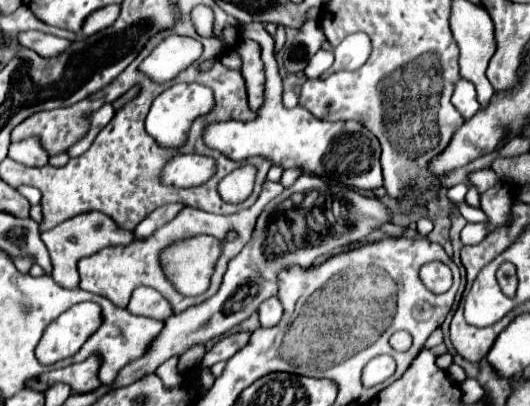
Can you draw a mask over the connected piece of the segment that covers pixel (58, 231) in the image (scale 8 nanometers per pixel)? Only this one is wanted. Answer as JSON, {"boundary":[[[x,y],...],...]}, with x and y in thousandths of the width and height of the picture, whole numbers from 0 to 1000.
{"boundary":[[[192,522],[151,527],[102,557],[98,567],[79,571],[79,591],[83,591],[83,601],[94,621],[94,640],[98,640],[98,685],[102,685],[102,695],[113,695],[113,704],[132,704],[132,709],[149,707],[151,682],[143,650],[153,635],[177,626],[181,616],[192,616],[200,601],[208,601],[208,606],[242,601],[242,596],[249,596],[249,586],[253,586],[249,567],[234,567],[234,562],[219,557],[219,547]]]}

